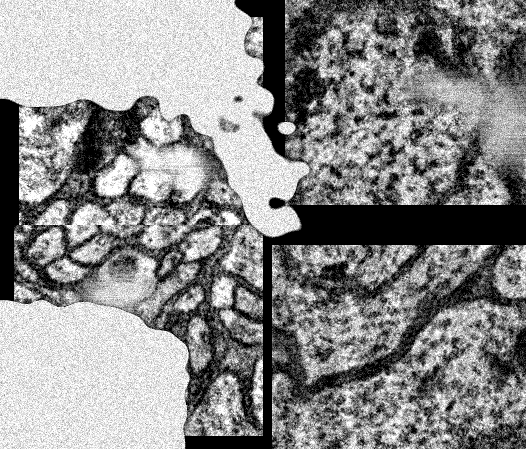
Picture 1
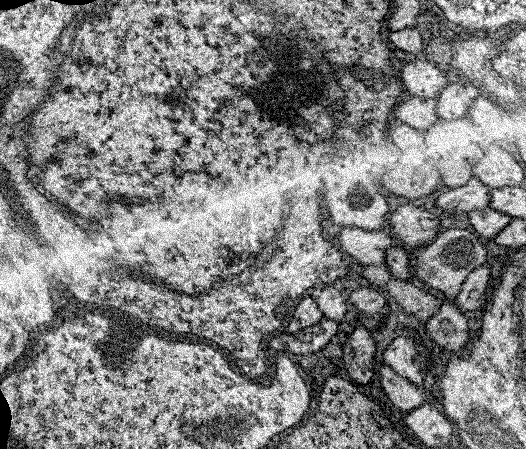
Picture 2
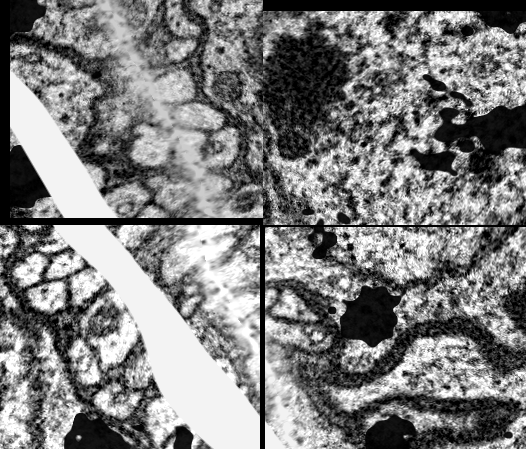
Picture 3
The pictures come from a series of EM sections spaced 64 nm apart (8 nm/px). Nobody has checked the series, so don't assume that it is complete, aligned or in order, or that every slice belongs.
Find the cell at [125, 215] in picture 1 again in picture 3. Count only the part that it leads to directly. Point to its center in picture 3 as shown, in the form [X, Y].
[174, 192]

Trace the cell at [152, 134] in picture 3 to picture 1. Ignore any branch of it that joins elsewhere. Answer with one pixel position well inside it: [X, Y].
[114, 182]

